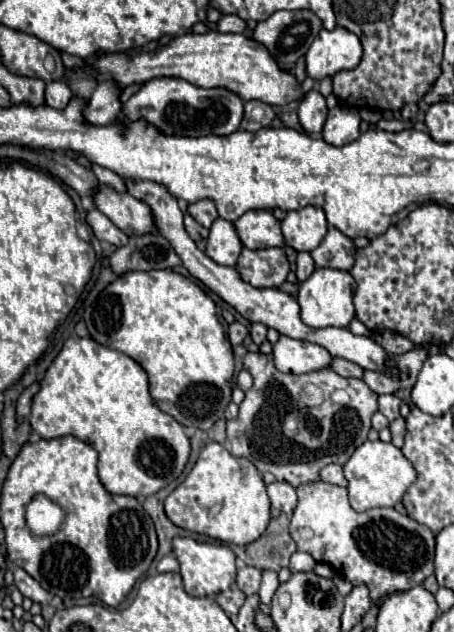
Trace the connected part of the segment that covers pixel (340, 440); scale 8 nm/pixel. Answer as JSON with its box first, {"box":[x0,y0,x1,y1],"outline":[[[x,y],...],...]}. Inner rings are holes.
{"box":[226,353,378,487],"outline":[[[246,353],[244,369],[248,369],[254,377],[254,385],[246,391],[238,417],[226,423],[226,433],[232,441],[232,455],[246,457],[256,465],[260,473],[270,471],[278,481],[286,481],[292,487],[314,483],[320,481],[322,467],[330,463],[344,465],[350,455],[368,439],[370,417],[378,411],[378,395],[362,379],[340,377],[332,369],[322,369],[308,375],[288,375],[274,367],[272,355],[264,353]],[[308,383],[314,383],[324,391],[344,389],[350,395],[350,405],[342,407],[326,397],[320,407],[304,409],[300,413],[300,391]],[[288,415],[294,415],[298,421],[298,427],[294,431],[288,431],[284,427],[284,419]],[[238,431],[246,433],[246,439],[238,441],[234,437]]]}

